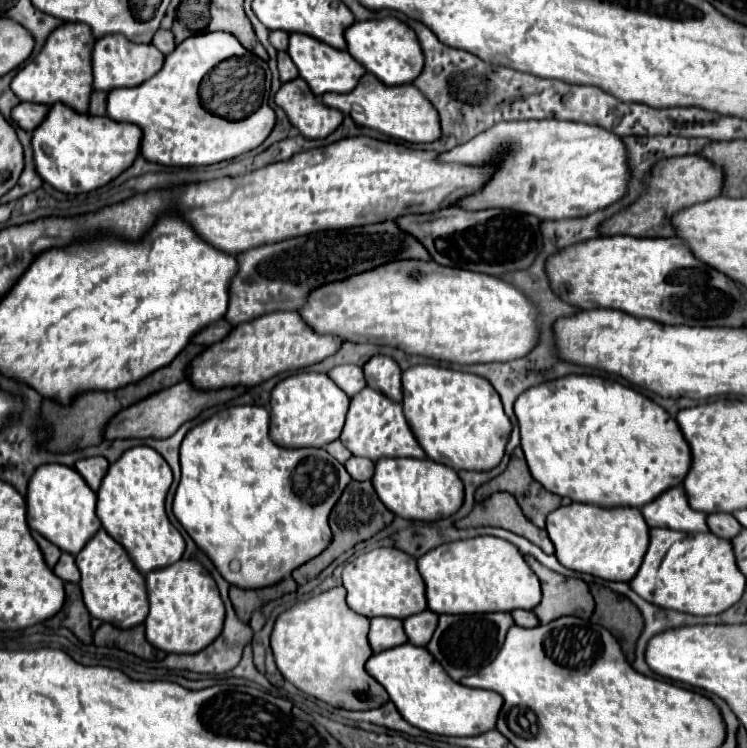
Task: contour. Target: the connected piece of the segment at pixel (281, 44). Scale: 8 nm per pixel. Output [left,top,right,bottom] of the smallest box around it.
[269,30,289,50]

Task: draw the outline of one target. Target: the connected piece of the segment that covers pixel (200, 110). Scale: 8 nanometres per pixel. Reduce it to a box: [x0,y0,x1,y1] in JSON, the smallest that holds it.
[89,32,275,166]

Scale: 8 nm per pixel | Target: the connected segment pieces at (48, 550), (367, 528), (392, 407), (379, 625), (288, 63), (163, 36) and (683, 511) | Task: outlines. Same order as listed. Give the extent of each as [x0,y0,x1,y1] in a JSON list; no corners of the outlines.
[[31,532,61,568],[293,480,393,586],[341,386,425,462],[369,618,407,654],[277,52,299,82],[151,30,175,54],[641,486,709,532]]

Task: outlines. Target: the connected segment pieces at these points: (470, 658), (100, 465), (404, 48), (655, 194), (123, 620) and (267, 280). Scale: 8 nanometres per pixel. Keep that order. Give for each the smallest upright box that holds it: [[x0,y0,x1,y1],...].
[[425,612,513,682],[75,456,109,492],[345,18,423,86],[601,154,725,236],[75,528,149,630],[225,222,409,326]]

